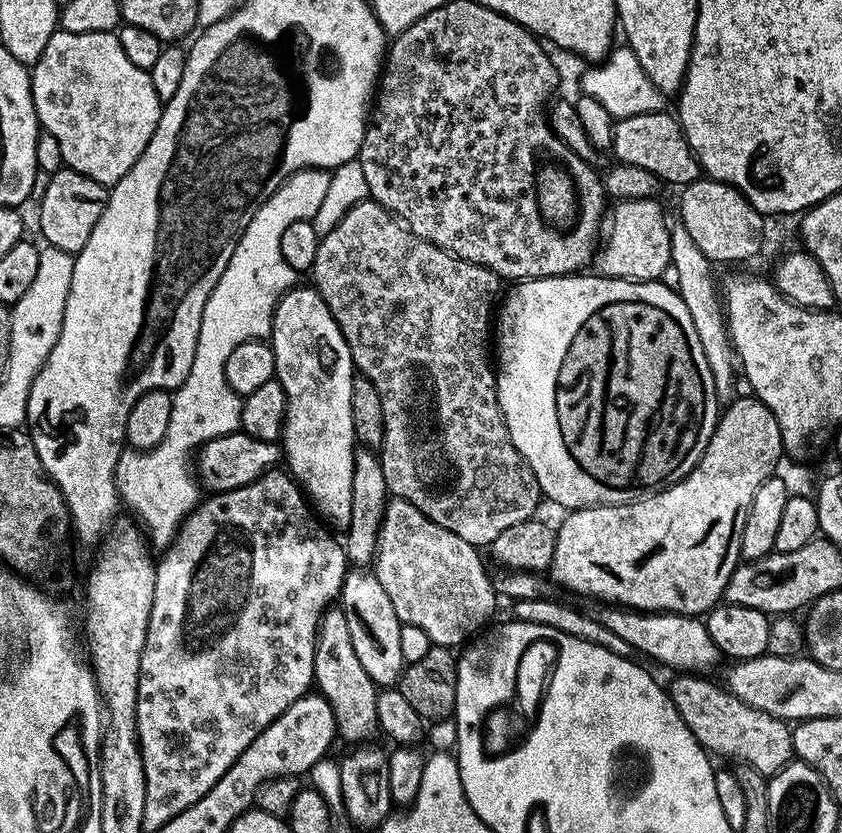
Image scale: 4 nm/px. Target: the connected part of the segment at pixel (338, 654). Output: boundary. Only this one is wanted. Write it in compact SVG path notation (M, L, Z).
M333 606L324 613L320 620L320 634L316 637L316 649L314 650L314 674L312 675L315 687L319 695L325 696L334 710L336 730L341 741L345 740L348 746L359 746L373 739L372 735L378 732L378 704L376 694L377 684L371 680L370 675L362 668L358 657L354 654L353 643L350 638L350 630L347 629L347 618L340 606Z

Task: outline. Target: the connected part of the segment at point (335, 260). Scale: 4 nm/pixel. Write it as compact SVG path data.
M371 198L358 202L334 226L331 234L321 239L318 255L314 258L314 266L310 273L311 283L316 293L330 306L330 314L334 314L334 322L338 322L338 330L342 330L342 338L352 351L352 363L359 375L369 379L374 384L382 400L384 415L384 442L378 449L382 473L385 474L389 493L398 499L410 502L416 506L431 522L445 527L453 534L458 534L466 542L475 546L491 546L494 538L514 526L517 522L526 522L537 515L536 507L542 501L540 483L532 473L531 466L520 457L520 451L508 433L504 415L496 393L497 369L488 361L488 323L494 320L494 305L501 295L502 281L488 268L478 266L474 262L466 262L462 258L450 255L446 250L418 238L409 228L404 227L392 213L387 212L377 200Z

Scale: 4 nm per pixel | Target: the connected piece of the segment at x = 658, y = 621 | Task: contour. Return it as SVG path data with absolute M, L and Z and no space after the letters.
M619 606L603 609L602 621L621 644L637 648L644 656L673 668L676 674L708 674L708 671L722 660L722 654L714 646L708 633L708 625L703 619L682 616L677 612L652 612L641 614L635 610Z

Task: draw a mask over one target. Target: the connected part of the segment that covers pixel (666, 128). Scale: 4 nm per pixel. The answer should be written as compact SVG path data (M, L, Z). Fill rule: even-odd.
M668 110L651 112L650 114L634 114L616 120L612 128L612 152L621 164L642 166L642 170L650 170L657 181L685 186L694 183L702 176L702 169L696 155L690 150L688 139L675 115Z

